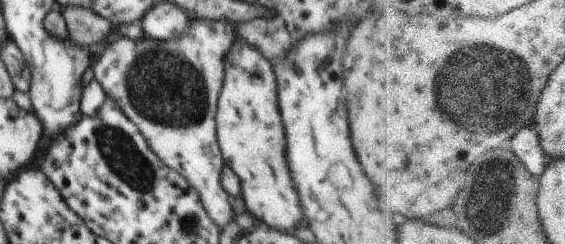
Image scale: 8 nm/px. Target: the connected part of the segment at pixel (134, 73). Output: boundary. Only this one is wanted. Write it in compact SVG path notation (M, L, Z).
M190 18L186 31L178 37L167 40L155 40L144 37L133 40L126 36L118 36L108 41L98 59L94 59L95 80L104 88L105 93L121 107L132 123L146 138L150 149L170 169L177 171L199 193L211 221L223 227L235 217L231 204L232 196L224 191L221 175L225 166L224 158L217 138L217 123L215 120L218 93L223 86L225 76L225 57L236 41L232 22L212 21Z

